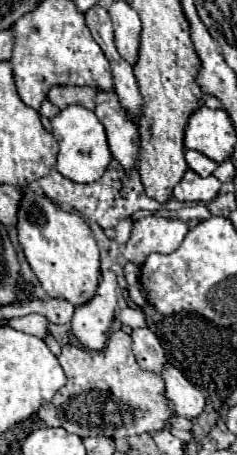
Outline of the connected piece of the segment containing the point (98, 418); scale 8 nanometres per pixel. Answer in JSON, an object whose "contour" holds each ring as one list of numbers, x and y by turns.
{"contour":[[115,331,107,339,107,347,101,353,81,349,77,345,65,345,59,363,67,375,67,383,57,391,57,395,45,403,39,413,33,417,37,423,45,423,49,427,63,427,69,433,75,433,79,437,89,435,105,435,111,439,119,437,131,437,139,433,155,433,167,427,167,419,175,415,173,405,165,397,165,385,159,375,143,371,131,351,131,337,125,331]]}

